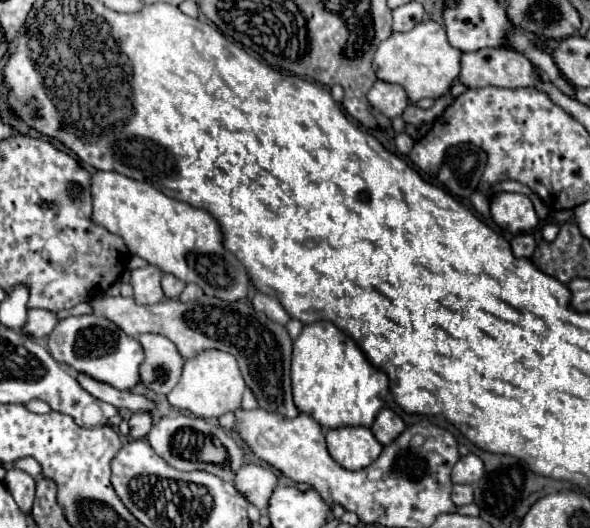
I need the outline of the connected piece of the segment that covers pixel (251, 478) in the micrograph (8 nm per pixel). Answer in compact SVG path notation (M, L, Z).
M248 464L244 466L234 480L238 492L246 496L250 504L254 504L258 510L266 512L270 504L270 496L274 494L274 488L278 486L278 478L270 468Z

